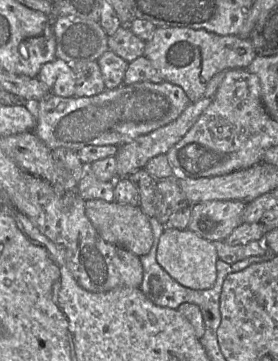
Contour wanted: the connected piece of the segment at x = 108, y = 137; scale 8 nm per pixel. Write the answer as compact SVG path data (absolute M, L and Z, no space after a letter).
M133 84L105 89L102 93L87 97L60 97L50 94L38 102L25 102L36 118L33 132L47 147L54 150L64 147L80 150L87 145L121 146L141 135L165 126L170 104L161 94L139 90Z

